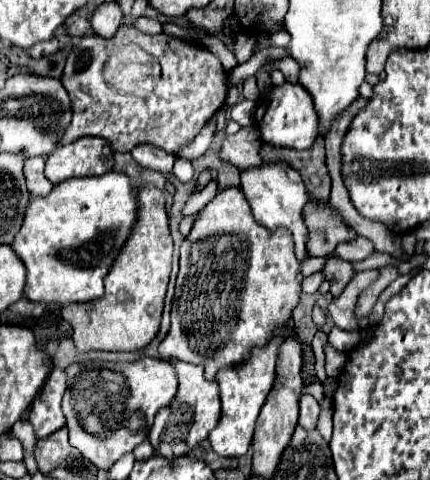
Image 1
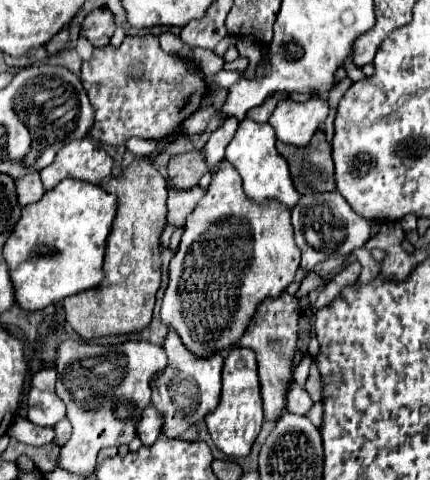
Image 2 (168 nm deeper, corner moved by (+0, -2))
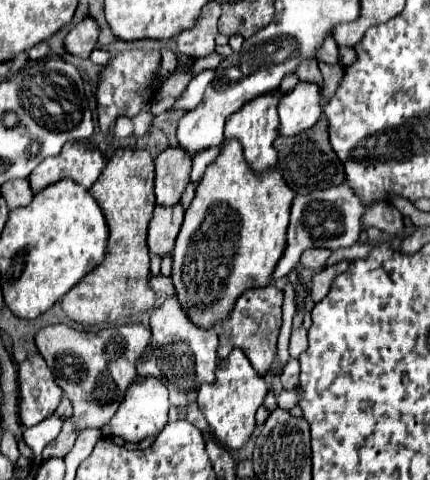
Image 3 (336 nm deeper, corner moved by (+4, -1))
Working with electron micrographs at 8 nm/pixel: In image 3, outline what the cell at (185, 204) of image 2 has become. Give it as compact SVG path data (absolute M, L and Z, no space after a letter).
M179 203L177 207L155 207L147 233L147 245L153 255L165 257L173 253L181 223L183 223L183 207Z

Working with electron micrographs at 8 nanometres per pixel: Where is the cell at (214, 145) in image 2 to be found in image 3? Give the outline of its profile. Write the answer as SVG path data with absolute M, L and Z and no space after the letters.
M201 151L201 155L193 157L193 171L191 171L191 183L197 183L201 175L205 173L205 167L215 159L217 151Z

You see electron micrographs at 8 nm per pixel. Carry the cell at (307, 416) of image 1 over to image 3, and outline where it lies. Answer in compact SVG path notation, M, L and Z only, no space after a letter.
M291 359L285 367L283 367L283 371L281 371L281 383L283 383L283 389L297 389L297 383L299 383L299 379L297 379L297 375L299 375L299 361L297 359Z

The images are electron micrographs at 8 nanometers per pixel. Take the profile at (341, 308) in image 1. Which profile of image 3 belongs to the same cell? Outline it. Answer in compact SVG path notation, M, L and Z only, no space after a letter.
M341 261L334 265L329 265L329 267L325 267L325 269L319 271L319 273L315 273L315 275L313 275L313 285L311 285L311 299L313 299L315 303L319 303L319 301L329 293L333 279L335 279L339 273L347 271L349 265L350 262Z

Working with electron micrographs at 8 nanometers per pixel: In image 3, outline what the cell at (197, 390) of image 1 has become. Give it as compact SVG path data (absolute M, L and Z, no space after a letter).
M177 295L169 297L167 301L163 301L159 307L153 309L151 313L151 323L149 323L153 337L145 349L145 353L141 355L141 359L137 359L137 373L139 375L153 375L153 377L181 377L179 381L187 381L185 387L201 387L203 383L213 383L215 379L215 367L217 367L217 333L213 329L201 329L195 323L191 323L191 319L187 317L187 313L183 311Z

